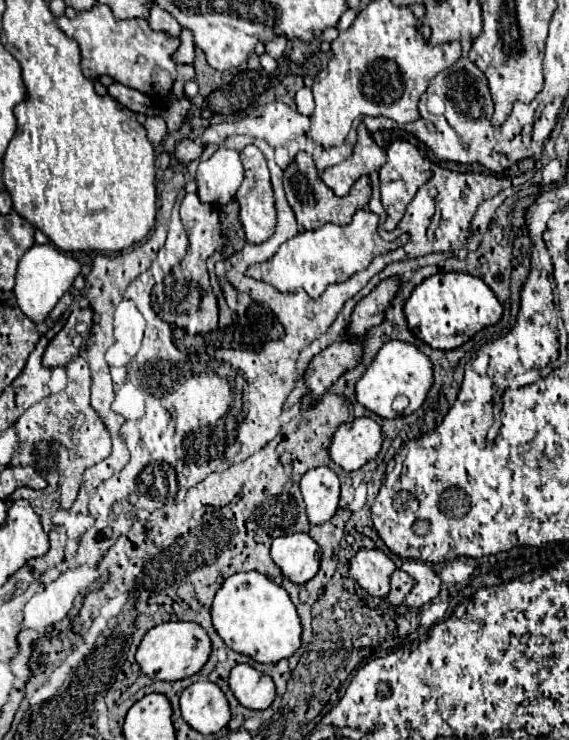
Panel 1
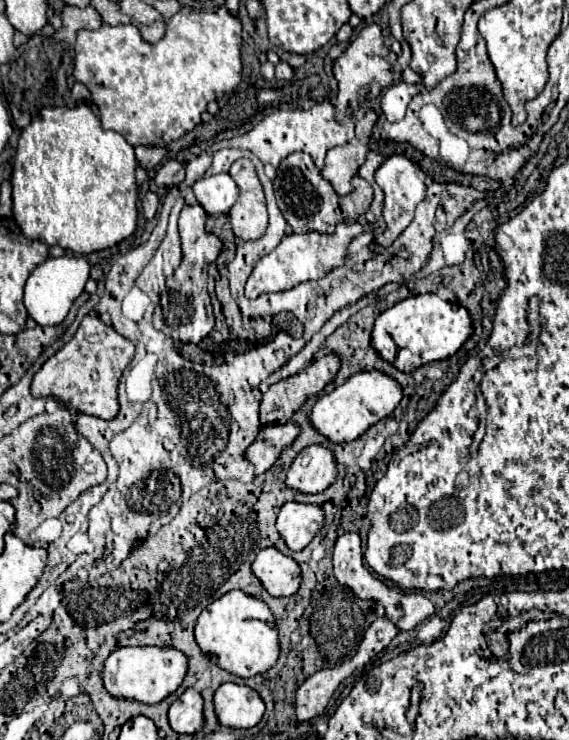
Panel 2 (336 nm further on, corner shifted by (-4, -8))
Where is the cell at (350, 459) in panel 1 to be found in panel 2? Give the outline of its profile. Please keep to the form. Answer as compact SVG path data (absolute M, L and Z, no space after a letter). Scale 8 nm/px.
M310 445L298 453L288 469L286 483L302 493L320 493L338 477L338 463L334 453L322 445Z

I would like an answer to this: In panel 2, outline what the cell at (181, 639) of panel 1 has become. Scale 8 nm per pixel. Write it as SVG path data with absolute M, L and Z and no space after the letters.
M120 647L104 661L104 685L108 693L148 705L172 695L182 685L186 673L188 657L174 647Z

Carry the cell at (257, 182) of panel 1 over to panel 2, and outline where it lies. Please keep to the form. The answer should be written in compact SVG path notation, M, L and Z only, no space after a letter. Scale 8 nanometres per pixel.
M242 157L230 167L230 175L240 189L240 197L228 211L234 235L242 241L256 241L266 233L268 213L264 189L250 159Z

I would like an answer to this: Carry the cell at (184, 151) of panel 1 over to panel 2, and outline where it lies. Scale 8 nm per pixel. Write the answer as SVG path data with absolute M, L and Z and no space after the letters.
M172 159L172 161L166 161L158 171L156 171L156 185L158 187L174 187L174 185L180 185L184 181L184 163Z

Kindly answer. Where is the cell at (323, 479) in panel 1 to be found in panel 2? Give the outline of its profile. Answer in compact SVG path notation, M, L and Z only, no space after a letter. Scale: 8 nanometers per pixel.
M286 503L280 513L276 527L286 541L286 545L294 551L304 549L322 529L324 525L324 509L316 503Z

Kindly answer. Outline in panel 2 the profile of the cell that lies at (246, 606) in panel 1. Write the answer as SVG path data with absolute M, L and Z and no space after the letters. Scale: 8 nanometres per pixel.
M240 589L228 591L212 605L208 605L200 613L194 633L200 649L206 655L212 655L220 669L234 673L242 679L254 677L258 673L266 673L270 667L276 665L280 657L278 629L270 607L264 601L246 595Z

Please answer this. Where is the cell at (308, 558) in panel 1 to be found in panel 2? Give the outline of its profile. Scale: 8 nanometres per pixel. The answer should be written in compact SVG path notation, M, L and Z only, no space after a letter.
M276 547L262 549L252 563L252 571L272 597L290 597L302 583L298 563Z

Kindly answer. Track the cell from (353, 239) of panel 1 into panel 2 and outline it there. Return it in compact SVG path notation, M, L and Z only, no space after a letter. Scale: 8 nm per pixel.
M346 221L336 225L336 231L332 235L322 235L322 233L292 233L286 235L280 245L264 255L256 265L254 271L246 283L246 295L250 299L262 295L262 293L276 293L276 291L286 291L292 289L294 285L302 283L302 281L316 281L322 279L324 275L328 275L332 269L344 265L346 255L348 255L348 245L352 243L354 237L358 237L360 233L364 233L366 227L358 221Z

